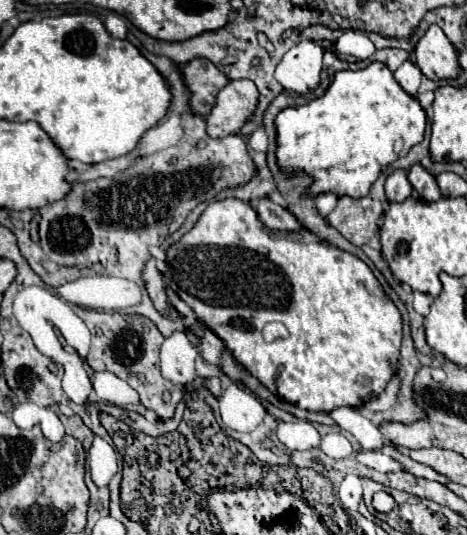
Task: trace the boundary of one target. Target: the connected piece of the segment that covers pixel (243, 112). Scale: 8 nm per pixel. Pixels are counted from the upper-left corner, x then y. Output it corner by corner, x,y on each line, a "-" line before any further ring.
248,79
230,81
216,97
216,105
206,117
210,137
228,137
240,133
258,105
256,85

